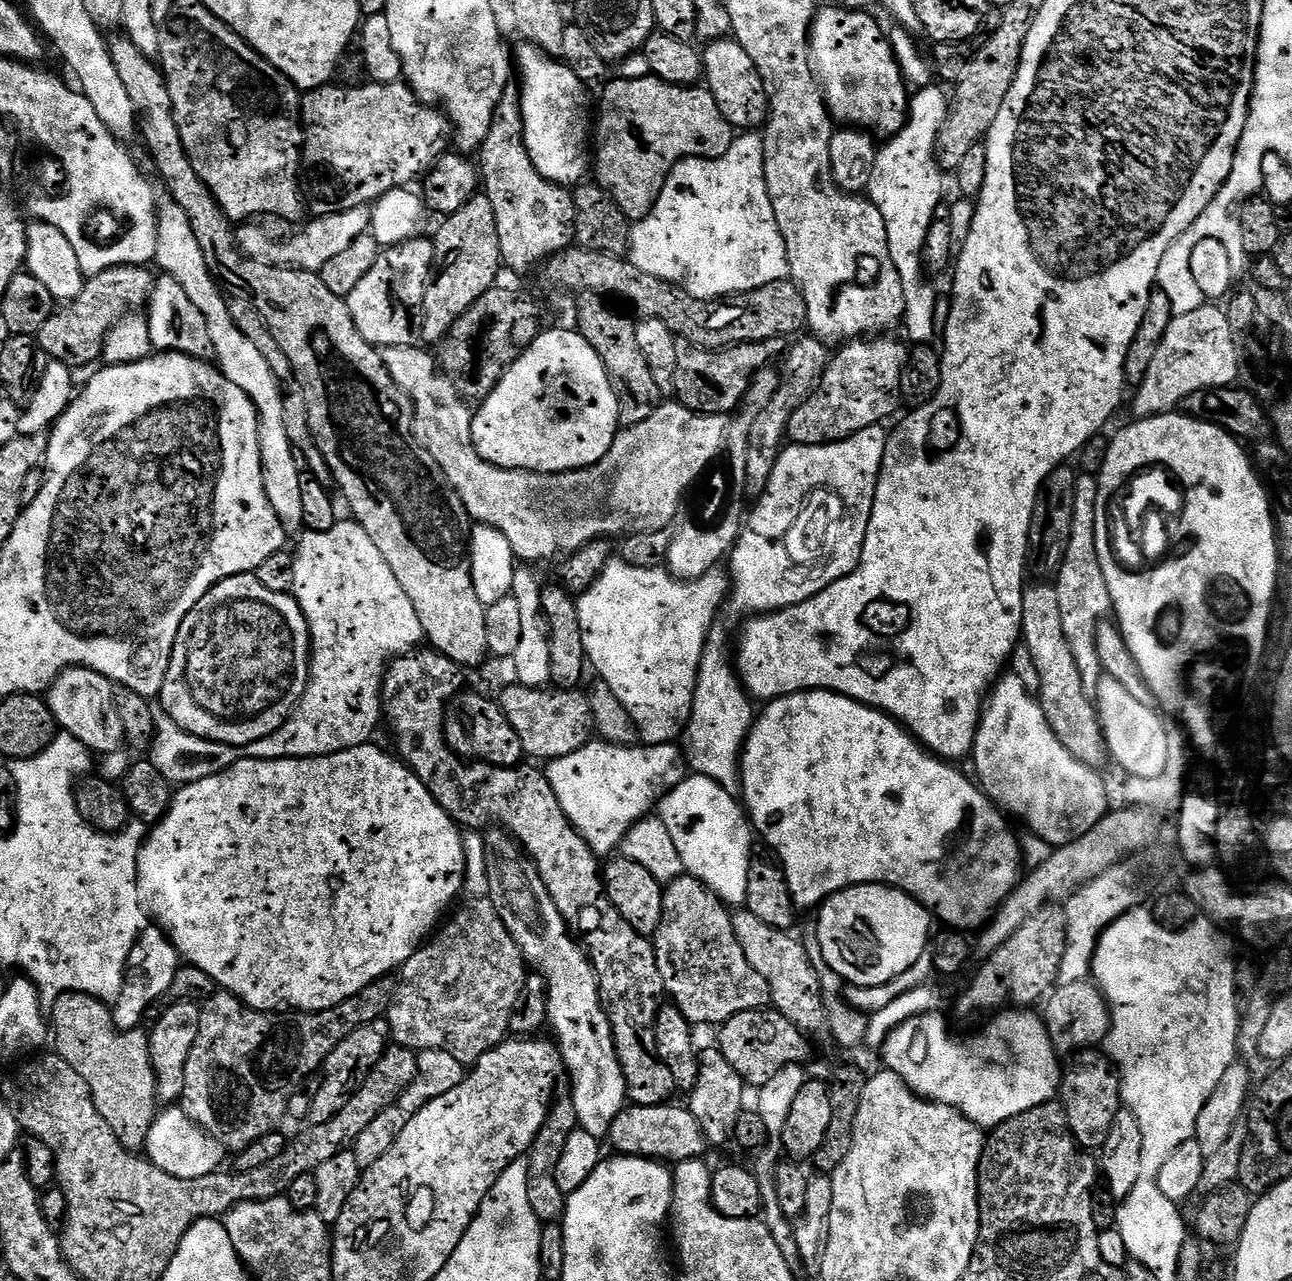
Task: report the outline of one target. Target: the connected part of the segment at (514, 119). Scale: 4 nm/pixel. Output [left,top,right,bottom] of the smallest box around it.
[478,86,576,272]

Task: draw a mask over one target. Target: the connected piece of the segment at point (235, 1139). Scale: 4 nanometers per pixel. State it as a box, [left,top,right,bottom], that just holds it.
[178,979,394,1154]

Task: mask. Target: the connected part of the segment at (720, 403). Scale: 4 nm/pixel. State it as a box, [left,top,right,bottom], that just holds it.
[675,339,786,416]

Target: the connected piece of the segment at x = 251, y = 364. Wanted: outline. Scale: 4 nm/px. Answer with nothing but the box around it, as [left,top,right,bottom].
[154,202,304,530]

